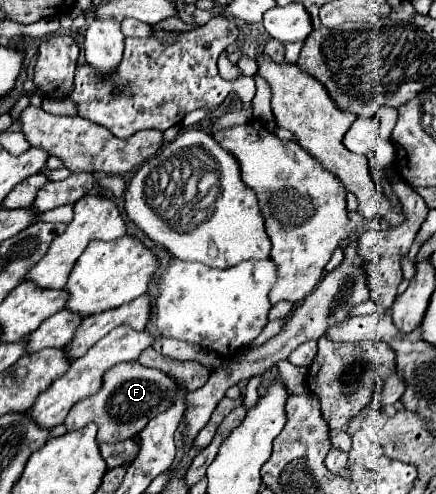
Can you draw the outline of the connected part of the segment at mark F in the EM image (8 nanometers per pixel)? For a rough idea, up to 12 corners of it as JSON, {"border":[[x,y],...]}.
{"border":[[119,363],[79,401],[67,431],[97,423],[99,443],[135,437],[185,387]]}

